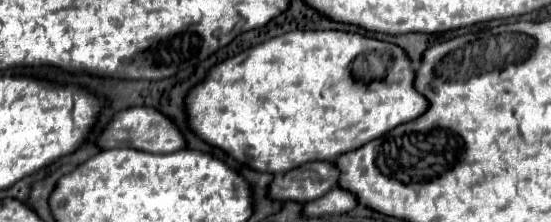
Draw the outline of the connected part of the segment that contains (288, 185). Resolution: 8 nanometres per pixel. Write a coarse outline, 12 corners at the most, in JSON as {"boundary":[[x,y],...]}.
{"boundary":[[309,162],[275,176],[275,200],[311,202],[339,182],[335,162]]}

